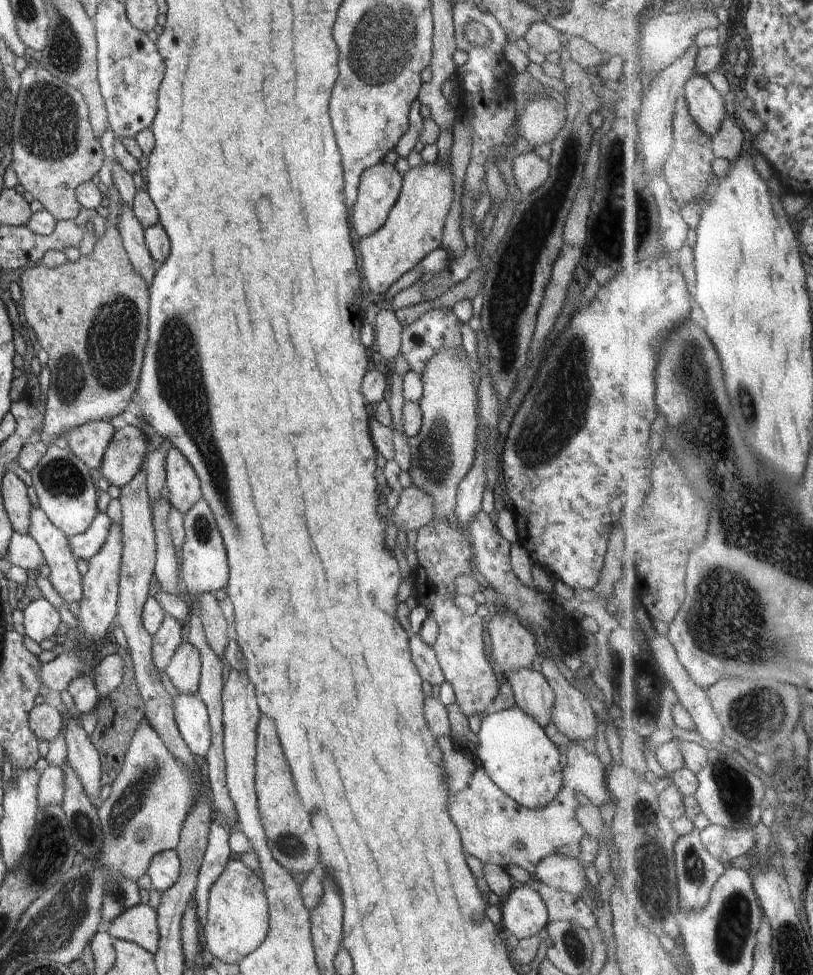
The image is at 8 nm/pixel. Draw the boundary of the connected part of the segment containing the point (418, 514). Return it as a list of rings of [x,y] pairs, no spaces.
[[[412,485],[400,492],[398,504],[392,512],[392,520],[397,532],[403,530],[407,534],[409,531],[420,530],[422,526],[432,523],[436,502],[432,500],[432,496],[418,490],[418,486]]]

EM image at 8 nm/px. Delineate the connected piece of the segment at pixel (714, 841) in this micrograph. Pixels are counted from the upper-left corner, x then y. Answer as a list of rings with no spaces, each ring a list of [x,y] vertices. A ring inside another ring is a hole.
[[[710,825],[701,832],[701,838],[706,849],[726,866],[734,858],[744,857],[756,845],[756,832],[733,830],[721,825]]]

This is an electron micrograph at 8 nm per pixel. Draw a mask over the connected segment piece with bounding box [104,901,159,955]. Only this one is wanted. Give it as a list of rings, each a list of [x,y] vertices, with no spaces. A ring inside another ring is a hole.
[[[141,902],[130,910],[124,910],[118,918],[104,928],[113,939],[129,941],[154,955],[158,952],[158,916],[154,908]]]

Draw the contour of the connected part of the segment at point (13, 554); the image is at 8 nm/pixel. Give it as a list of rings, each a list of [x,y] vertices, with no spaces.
[[[14,532],[3,563],[8,567],[22,568],[26,572],[29,569],[40,570],[40,566],[46,565],[46,558],[29,533],[24,535]]]

